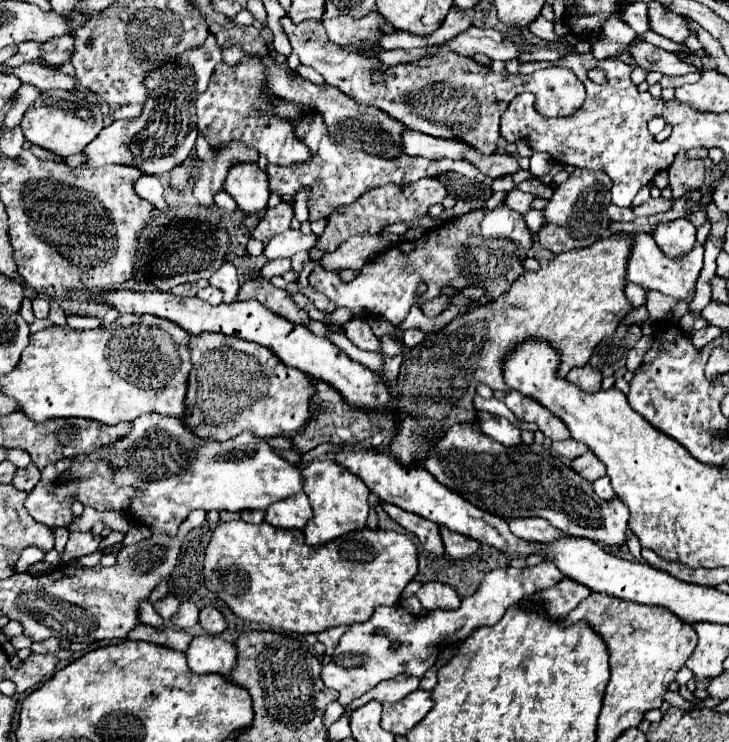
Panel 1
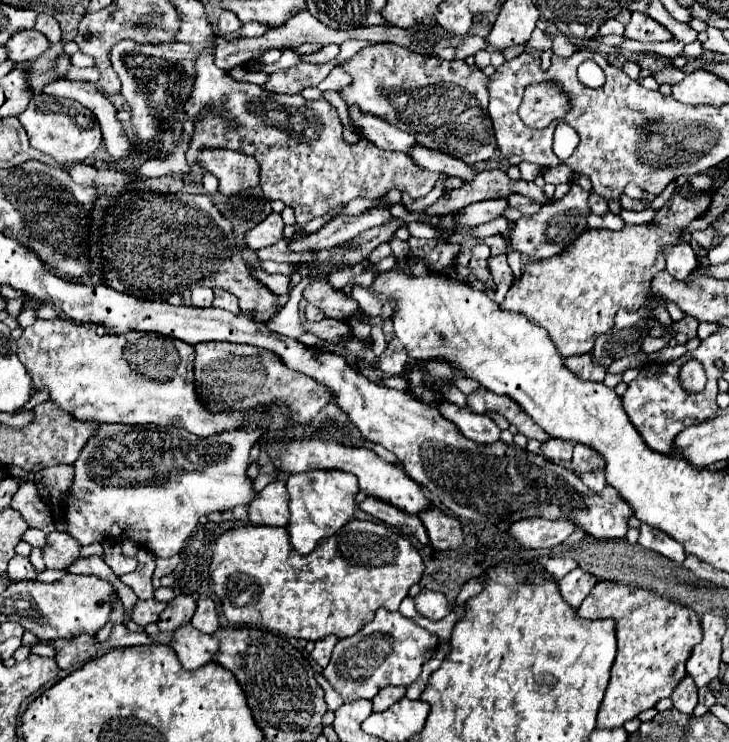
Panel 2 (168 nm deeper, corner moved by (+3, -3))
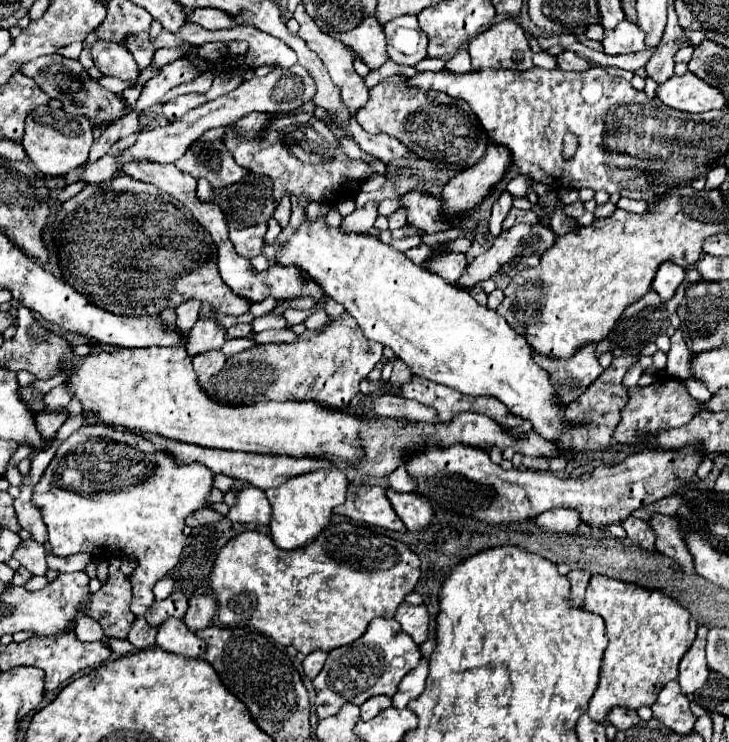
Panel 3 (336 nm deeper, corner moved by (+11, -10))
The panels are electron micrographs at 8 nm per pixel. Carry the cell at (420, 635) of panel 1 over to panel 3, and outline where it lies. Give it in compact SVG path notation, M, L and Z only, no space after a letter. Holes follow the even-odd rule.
M374 618L360 640L328 652L324 668L314 678L314 708L318 718L336 714L348 702L360 706L378 694L394 696L400 680L418 666L420 658L420 648L412 642L412 638L408 638L408 634L404 634L404 630L400 630L400 624L394 618Z

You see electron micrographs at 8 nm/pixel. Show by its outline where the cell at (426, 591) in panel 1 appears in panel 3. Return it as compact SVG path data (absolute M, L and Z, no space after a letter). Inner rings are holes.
M408 602L400 604L396 614L394 614L394 620L400 622L402 630L416 642L416 644L422 644L426 638L428 638L428 622L430 622L430 616L428 616L428 610L424 604L420 606L412 606Z

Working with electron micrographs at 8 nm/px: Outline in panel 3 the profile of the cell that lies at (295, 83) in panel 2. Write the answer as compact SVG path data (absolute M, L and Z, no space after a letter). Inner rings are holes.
M294 64L290 68L276 68L272 70L268 76L264 78L252 78L248 82L242 82L236 90L206 102L194 110L188 110L182 118L178 118L176 122L170 122L166 126L160 128L152 128L146 132L138 134L138 140L134 142L134 146L126 148L126 152L122 154L122 158L114 158L114 156L102 156L98 162L94 164L86 164L84 172L80 174L80 182L84 184L100 184L110 180L114 174L122 172L122 164L126 162L158 162L158 164L172 164L176 162L180 156L184 156L184 150L188 150L188 146L192 142L196 142L206 130L210 128L218 128L218 126L230 126L234 124L238 118L242 118L244 114L250 112L288 112L288 110L296 110L300 108L304 102L312 100L312 94L316 94L316 82L312 80L312 76L308 74L308 70L304 70L300 64Z

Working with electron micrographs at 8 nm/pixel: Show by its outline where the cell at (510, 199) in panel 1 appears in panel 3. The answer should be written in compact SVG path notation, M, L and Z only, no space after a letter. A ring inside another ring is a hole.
M412 190L398 200L384 200L378 204L378 212L382 216L394 214L398 208L406 210L406 222L426 234L434 234L440 230L448 230L450 226L440 218L440 206L436 196L424 190Z

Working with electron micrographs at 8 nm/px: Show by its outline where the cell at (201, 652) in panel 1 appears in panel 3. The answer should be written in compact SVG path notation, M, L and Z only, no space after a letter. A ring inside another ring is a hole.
M168 618L168 622L162 622L158 626L156 642L162 650L172 652L172 654L182 654L186 658L198 658L206 650L204 640L192 634L184 626L184 622L176 618Z

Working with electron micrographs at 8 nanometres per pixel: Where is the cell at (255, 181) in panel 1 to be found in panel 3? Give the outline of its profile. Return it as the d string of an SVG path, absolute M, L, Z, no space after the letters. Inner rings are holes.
M216 140L216 142L194 142L186 154L174 162L178 170L182 172L188 172L192 178L206 178L214 188L220 188L220 186L230 186L230 184L236 184L244 174L246 170L242 166L236 164L236 160L232 158L232 154L228 152L228 148L224 146L224 142Z

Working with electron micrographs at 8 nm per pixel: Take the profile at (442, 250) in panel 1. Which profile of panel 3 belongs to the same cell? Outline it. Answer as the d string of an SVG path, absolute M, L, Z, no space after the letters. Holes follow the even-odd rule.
M264 314L264 316L260 316L260 318L254 318L250 326L252 326L252 332L256 334L256 332L268 330L268 328L284 328L284 326L286 326L286 320L284 320L282 314L280 314L280 316Z

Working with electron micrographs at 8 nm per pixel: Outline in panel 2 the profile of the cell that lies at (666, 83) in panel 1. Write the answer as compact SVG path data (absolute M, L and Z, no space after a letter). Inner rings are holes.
M666 69L666 71L658 71L654 75L654 79L662 85L662 83L668 83L668 85L674 85L674 83L680 83L684 79L684 73L680 69Z

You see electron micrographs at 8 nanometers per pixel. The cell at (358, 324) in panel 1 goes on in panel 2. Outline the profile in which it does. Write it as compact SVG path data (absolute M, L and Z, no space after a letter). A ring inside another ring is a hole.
M324 319L324 321L320 321L320 323L302 323L302 325L304 325L306 331L316 333L318 337L328 339L328 341L332 341L332 343L336 343L336 341L340 341L340 339L354 337L352 329L350 329L346 323L334 321L334 319Z

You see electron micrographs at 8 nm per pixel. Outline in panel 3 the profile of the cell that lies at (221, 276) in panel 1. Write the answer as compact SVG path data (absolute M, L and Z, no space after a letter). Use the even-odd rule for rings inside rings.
M202 306L202 316L196 322L196 326L188 334L188 342L184 344L188 356L196 356L208 350L220 350L226 340L226 330L220 328L214 322L216 312L210 306ZM204 314L210 314L210 318L204 318Z

